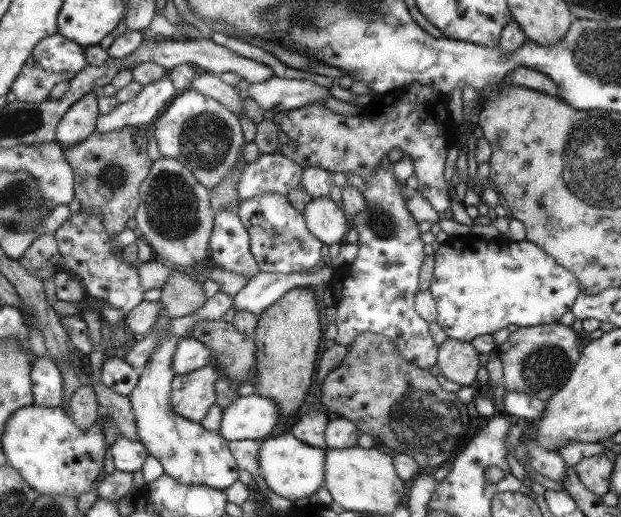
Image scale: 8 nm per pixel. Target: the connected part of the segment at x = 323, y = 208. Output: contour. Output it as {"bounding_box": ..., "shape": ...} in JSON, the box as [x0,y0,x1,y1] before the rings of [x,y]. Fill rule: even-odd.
{"bounding_box":[301,196,350,246],"shape":[[[329,196],[310,199],[301,213],[309,231],[328,246],[335,242],[342,243],[350,228],[349,218]]]}

